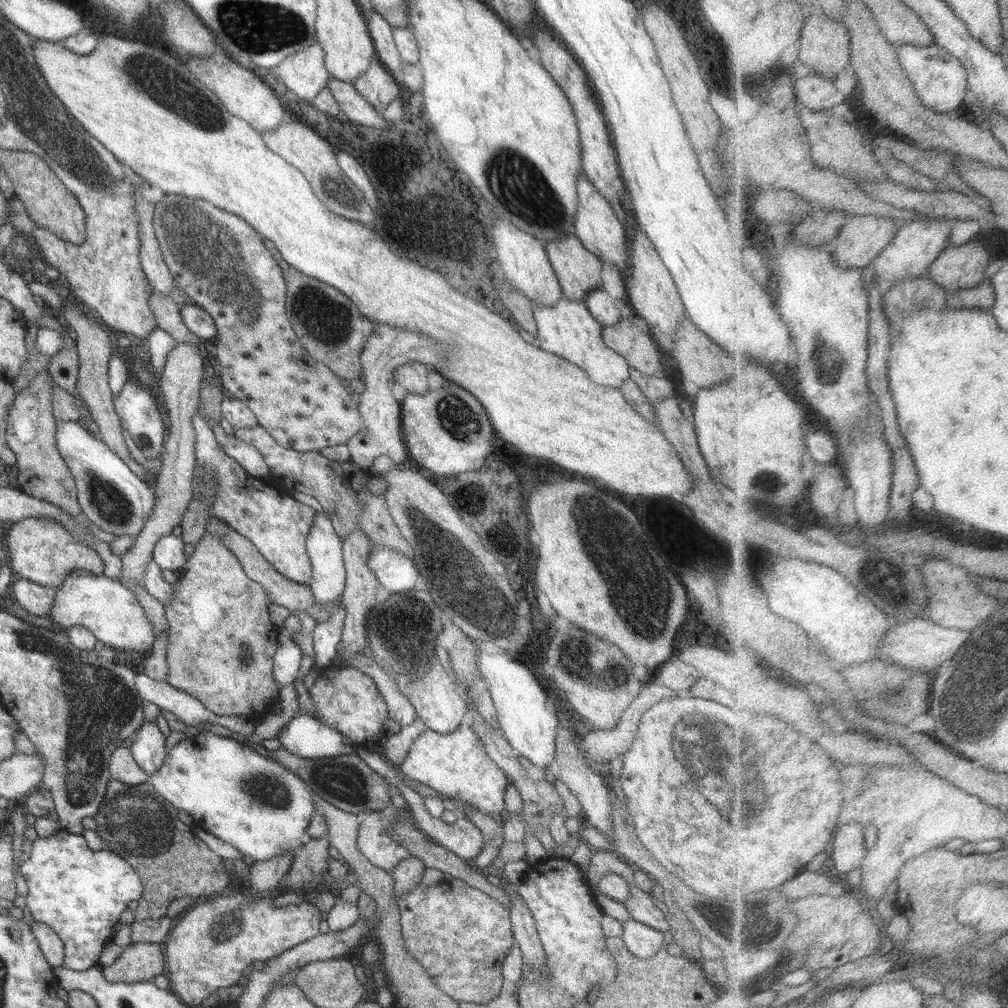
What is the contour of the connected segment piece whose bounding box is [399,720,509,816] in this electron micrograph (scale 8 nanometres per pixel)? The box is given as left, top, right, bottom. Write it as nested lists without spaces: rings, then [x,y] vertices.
[[[470,720],[460,723],[460,727],[452,733],[437,733],[430,729],[424,731],[412,742],[399,768],[408,778],[430,786],[448,798],[468,802],[484,813],[498,816],[505,811],[504,794],[509,784],[508,777],[490,759],[480,730],[474,730]]]

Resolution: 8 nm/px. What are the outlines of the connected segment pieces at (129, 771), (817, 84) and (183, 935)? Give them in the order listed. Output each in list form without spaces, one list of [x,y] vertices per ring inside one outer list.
[[[123,745],[114,748],[109,762],[110,778],[124,784],[146,783],[149,774],[142,770],[132,756],[132,750]]]
[[[810,73],[807,77],[794,81],[794,102],[802,102],[815,112],[844,105],[846,96],[834,84],[835,82],[826,80],[824,76]]]
[[[232,892],[228,896],[218,896],[193,906],[180,916],[180,921],[172,928],[168,938],[162,943],[166,954],[166,976],[170,980],[169,990],[187,1005],[195,1007],[209,998],[219,988],[229,988],[241,984],[250,972],[254,962],[266,962],[280,956],[293,946],[306,942],[320,934],[320,921],[326,916],[312,903],[311,897],[302,904],[275,906],[274,894],[265,898],[244,896],[242,892]]]

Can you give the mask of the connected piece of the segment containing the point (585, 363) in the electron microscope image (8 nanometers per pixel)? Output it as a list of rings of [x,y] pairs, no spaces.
[[[562,296],[558,303],[550,307],[533,305],[533,314],[537,326],[537,345],[541,350],[582,368],[593,382],[607,388],[619,389],[629,378],[630,367],[627,361],[604,344],[601,335],[603,326],[588,311],[584,300],[572,301]]]

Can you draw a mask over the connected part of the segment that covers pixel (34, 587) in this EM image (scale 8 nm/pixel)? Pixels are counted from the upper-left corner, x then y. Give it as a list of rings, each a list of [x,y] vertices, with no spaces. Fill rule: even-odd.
[[[19,579],[12,583],[12,592],[18,605],[45,621],[52,610],[52,606],[54,606],[58,587],[42,586],[30,580]]]

